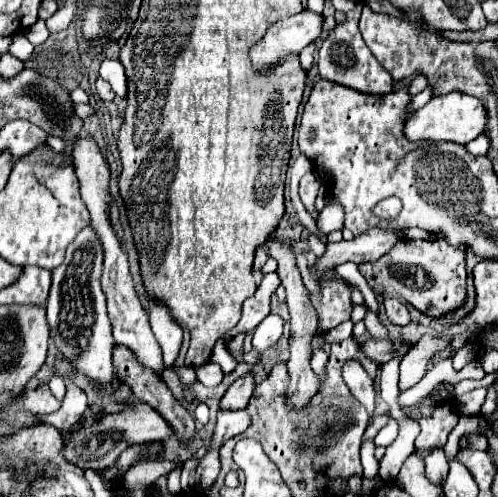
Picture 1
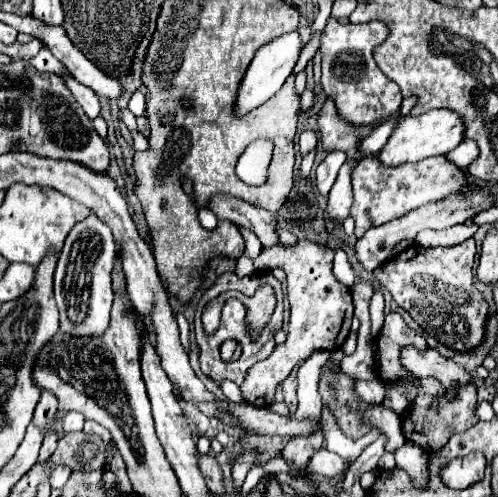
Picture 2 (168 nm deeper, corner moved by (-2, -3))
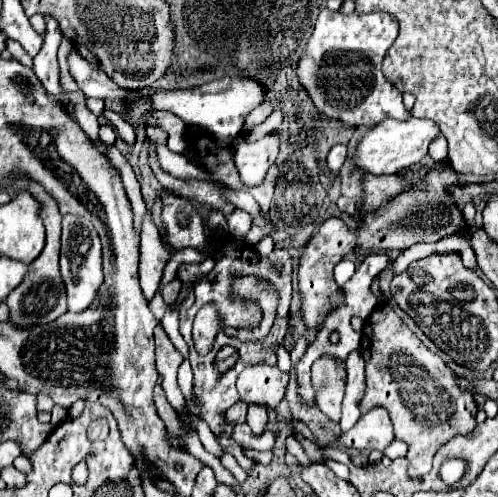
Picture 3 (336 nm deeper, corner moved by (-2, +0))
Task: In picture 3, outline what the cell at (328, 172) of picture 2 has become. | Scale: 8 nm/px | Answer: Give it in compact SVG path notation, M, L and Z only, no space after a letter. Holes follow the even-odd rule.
M334 144L330 148L330 152L328 152L326 162L328 162L328 168L332 172L338 172L342 168L342 164L346 162L346 146L344 144Z

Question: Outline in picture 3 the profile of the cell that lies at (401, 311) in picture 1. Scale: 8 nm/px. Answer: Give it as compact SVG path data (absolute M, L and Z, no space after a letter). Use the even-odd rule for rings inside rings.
M380 304L366 318L360 354L366 362L366 390L360 400L360 412L366 414L378 406L386 408L396 438L408 444L408 476L418 478L428 474L440 446L458 434L474 430L478 408L472 394L458 386L454 372L418 340L390 304Z

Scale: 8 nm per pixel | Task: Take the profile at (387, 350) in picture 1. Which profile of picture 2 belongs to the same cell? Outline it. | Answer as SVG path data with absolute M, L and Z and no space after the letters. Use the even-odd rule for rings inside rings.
M414 345L400 347L400 363L406 371L418 377L434 377L440 383L444 383L444 387L452 383L458 383L458 385L468 383L468 373L460 365L456 365L452 359L442 357L432 347L424 351L416 349Z

